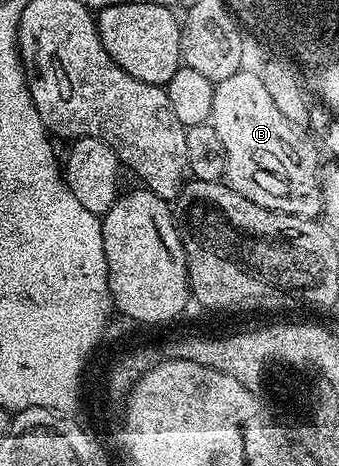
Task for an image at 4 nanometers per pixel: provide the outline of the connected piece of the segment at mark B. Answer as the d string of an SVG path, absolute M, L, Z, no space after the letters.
M243 69L232 73L232 77L224 77L224 81L214 84L212 111L209 123L216 129L226 154L225 182L240 193L240 197L248 197L256 205L276 213L288 213L292 217L318 219L322 215L322 185L320 182L320 166L318 167L318 151L314 143L302 132L299 124L288 121L280 109L276 109L276 101L264 89L264 81L257 70Z

